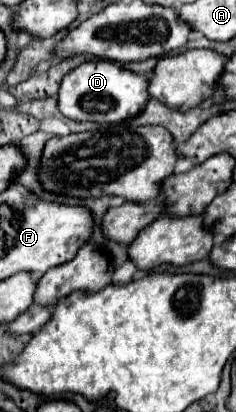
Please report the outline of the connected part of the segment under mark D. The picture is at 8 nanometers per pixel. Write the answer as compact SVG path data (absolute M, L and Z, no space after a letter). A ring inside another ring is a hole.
M86 61L72 69L60 83L58 109L72 121L96 121L96 123L120 123L136 117L148 101L148 79L124 69L112 61Z

